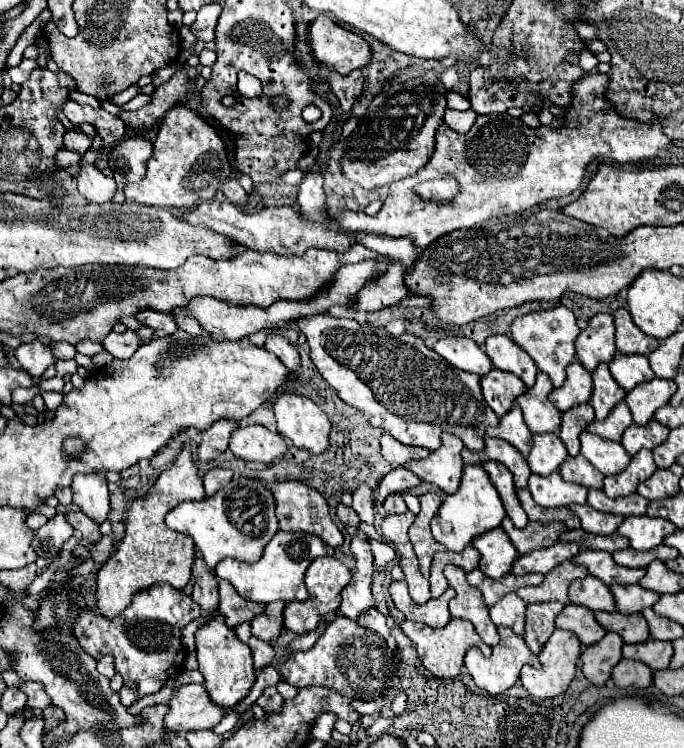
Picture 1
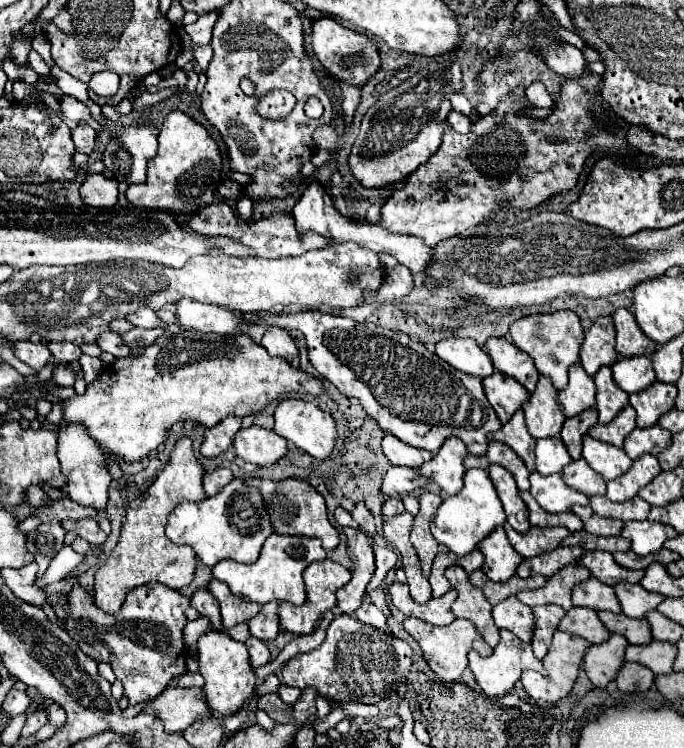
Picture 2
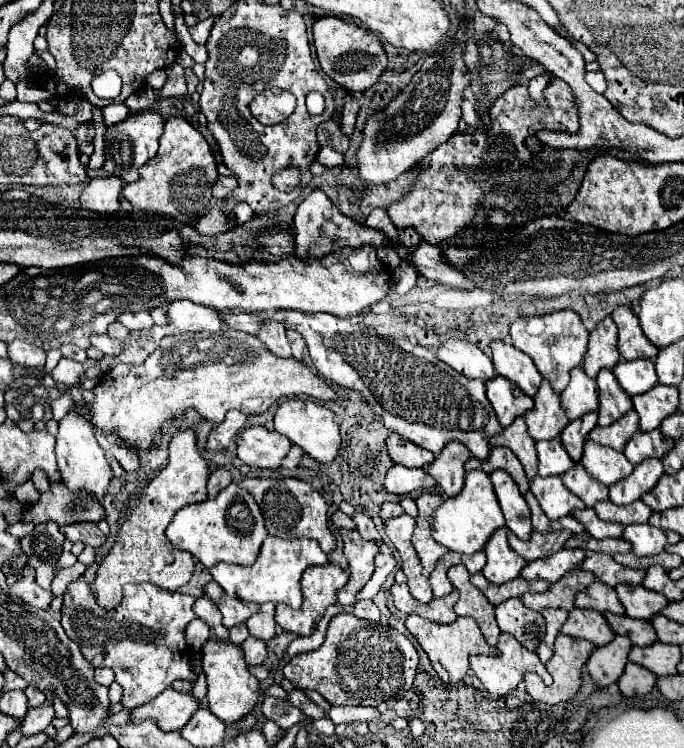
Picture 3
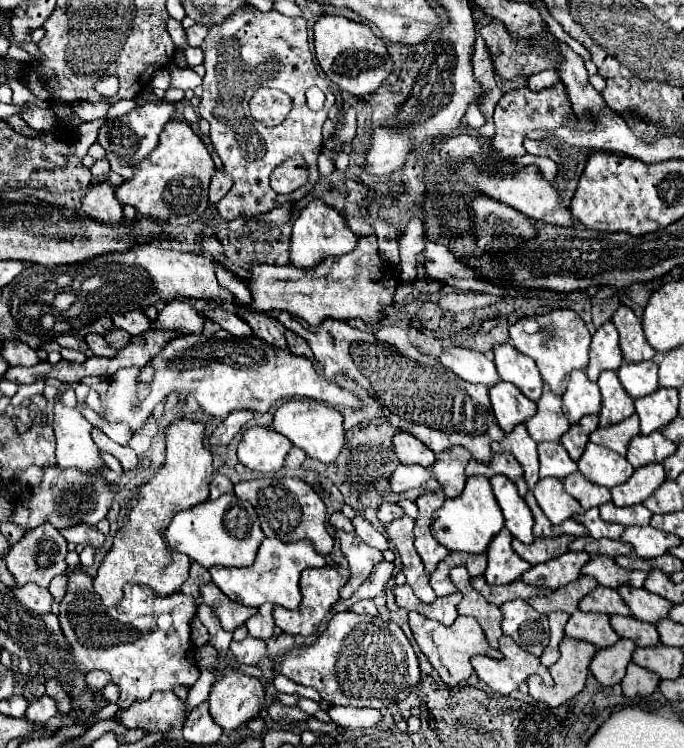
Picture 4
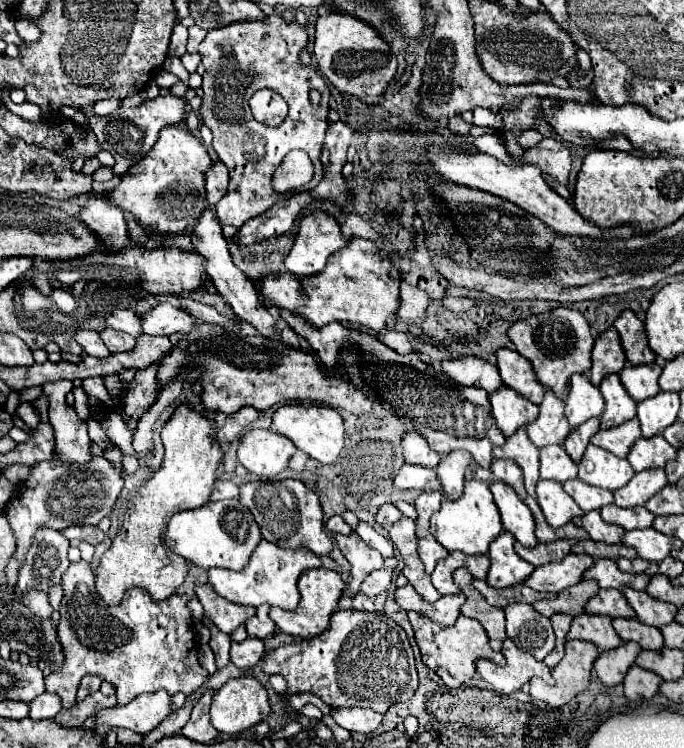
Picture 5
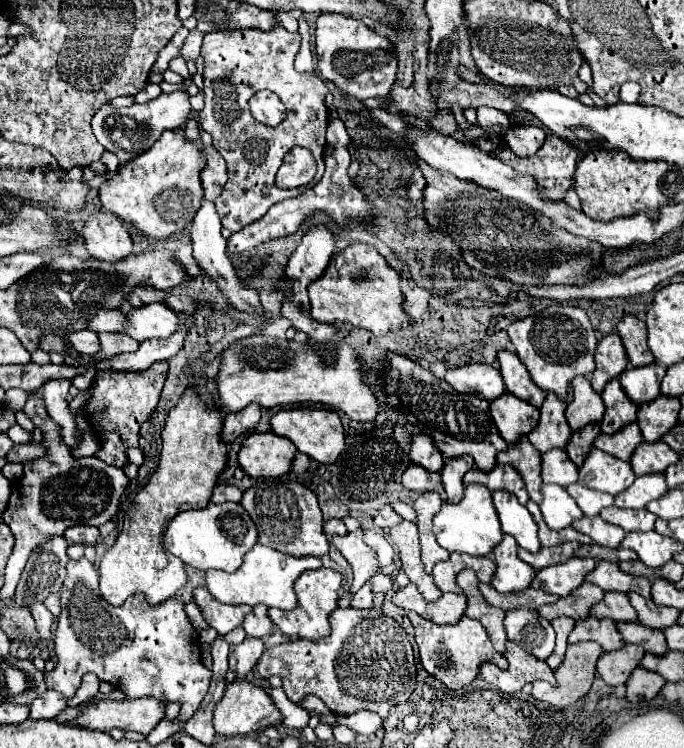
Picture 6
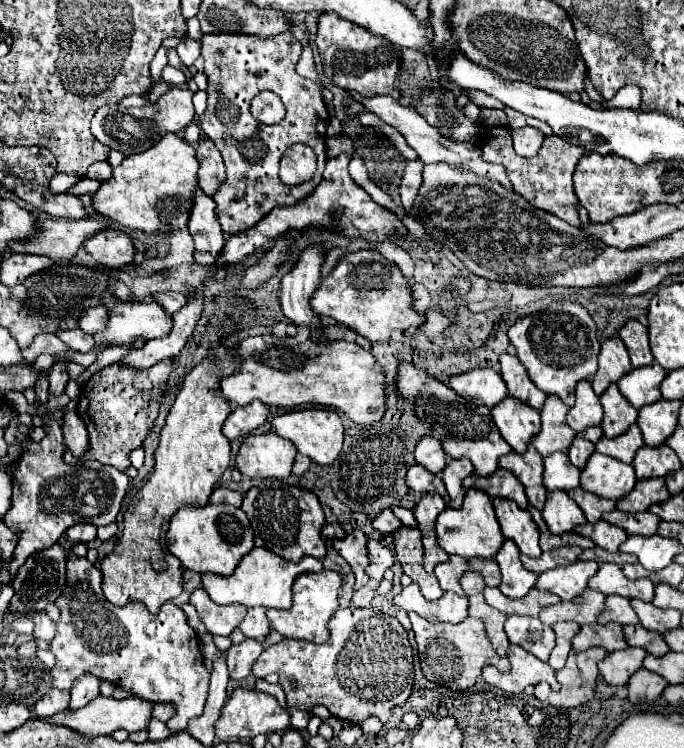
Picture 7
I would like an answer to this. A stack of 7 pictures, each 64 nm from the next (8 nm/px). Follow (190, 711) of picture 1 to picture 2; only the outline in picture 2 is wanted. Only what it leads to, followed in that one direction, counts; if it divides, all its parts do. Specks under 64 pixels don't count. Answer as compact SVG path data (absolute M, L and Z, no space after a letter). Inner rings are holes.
M166 688L142 712L160 718L166 732L184 732L198 716L210 714L200 688Z

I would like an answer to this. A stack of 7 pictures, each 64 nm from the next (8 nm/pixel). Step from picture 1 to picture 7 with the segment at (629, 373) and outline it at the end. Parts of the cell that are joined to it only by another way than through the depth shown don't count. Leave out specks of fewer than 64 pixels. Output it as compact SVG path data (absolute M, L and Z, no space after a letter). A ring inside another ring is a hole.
M650 364L644 368L634 368L630 374L618 380L618 388L622 396L640 410L642 406L648 406L652 402L660 400L660 384L666 376L666 370L658 364Z

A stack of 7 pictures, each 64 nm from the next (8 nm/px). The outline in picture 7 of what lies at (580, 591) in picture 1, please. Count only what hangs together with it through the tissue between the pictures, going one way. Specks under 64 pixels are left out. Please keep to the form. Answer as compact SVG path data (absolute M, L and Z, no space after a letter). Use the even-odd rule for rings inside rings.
M608 596L608 598L606 598L606 610L604 610L604 614L602 614L602 618L600 618L598 622L600 622L600 624L618 622L618 624L626 626L626 624L638 624L638 616L634 614L628 598Z

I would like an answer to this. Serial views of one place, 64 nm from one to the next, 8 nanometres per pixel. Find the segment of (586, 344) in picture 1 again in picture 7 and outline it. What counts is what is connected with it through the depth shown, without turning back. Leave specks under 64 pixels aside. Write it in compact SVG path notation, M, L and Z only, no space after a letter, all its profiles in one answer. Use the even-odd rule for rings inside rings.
M618 336L608 338L602 344L602 350L598 356L598 372L592 380L592 388L594 388L596 396L600 396L610 384L614 384L622 376L626 376L630 372L630 368L632 368L632 364L630 364L624 342Z

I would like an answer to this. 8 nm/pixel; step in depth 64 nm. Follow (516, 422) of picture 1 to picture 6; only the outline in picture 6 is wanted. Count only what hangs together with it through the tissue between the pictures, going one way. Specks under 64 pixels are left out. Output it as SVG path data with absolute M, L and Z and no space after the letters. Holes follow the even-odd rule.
M520 438L518 444L508 446L506 452L498 454L498 464L514 466L520 472L520 476L522 476L522 480L526 484L530 500L536 502L536 504L542 502L542 492L540 492L540 486L542 486L540 454L538 454L538 450L534 450L534 446L528 442L528 438Z

